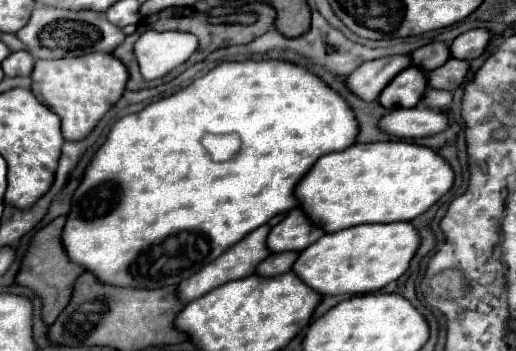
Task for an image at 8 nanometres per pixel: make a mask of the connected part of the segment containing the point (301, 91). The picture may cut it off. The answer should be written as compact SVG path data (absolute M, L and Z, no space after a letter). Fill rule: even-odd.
M243 61L243 63L221 63L213 71L209 71L205 77L195 79L189 87L181 89L179 93L171 97L163 97L159 101L153 101L139 113L131 113L115 121L111 127L105 143L97 149L95 157L91 157L81 185L75 189L71 199L71 211L67 215L61 243L71 263L81 265L87 273L93 273L97 281L111 287L135 287L135 289L159 289L169 285L179 285L183 279L189 279L193 273L197 273L201 267L217 259L223 251L227 251L231 245L241 241L249 231L265 225L271 217L291 211L297 207L297 199L293 195L295 183L313 167L313 163L333 151L347 149L351 143L355 143L355 137L359 133L355 115L351 113L349 105L343 101L341 95L337 95L333 89L329 89L321 79L317 79L307 69L301 69L291 63L283 61ZM205 133L237 133L241 139L241 149L225 163L215 163L207 149L201 145L201 137Z

